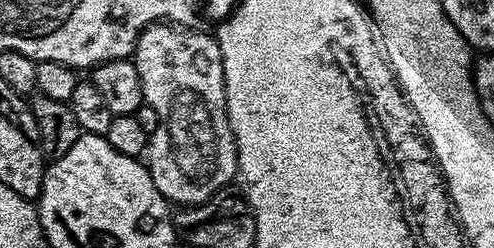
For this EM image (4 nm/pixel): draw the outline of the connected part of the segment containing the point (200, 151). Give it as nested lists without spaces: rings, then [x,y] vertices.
[[[156,23],[148,25],[146,29],[140,33],[133,60],[137,67],[137,75],[141,79],[141,91],[143,92],[143,103],[149,107],[153,107],[153,111],[157,111],[157,119],[159,126],[157,131],[150,134],[149,137],[149,168],[153,183],[157,183],[157,191],[161,191],[161,195],[167,198],[168,202],[174,203],[176,206],[190,207],[192,205],[202,205],[214,198],[216,194],[226,187],[230,181],[236,180],[239,164],[237,163],[237,151],[235,150],[235,136],[231,134],[231,124],[229,123],[229,115],[227,114],[227,96],[225,95],[225,79],[223,78],[223,56],[219,50],[219,42],[214,36],[211,37],[207,33],[187,33],[186,28],[176,27],[171,23]]]

